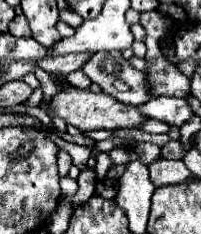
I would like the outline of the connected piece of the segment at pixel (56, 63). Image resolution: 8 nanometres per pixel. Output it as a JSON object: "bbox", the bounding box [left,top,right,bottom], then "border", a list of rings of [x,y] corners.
{"bbox":[37,53,91,75],"border":[[[71,53],[71,55],[61,55],[61,57],[43,59],[43,61],[39,61],[37,65],[39,65],[41,69],[45,69],[47,73],[51,73],[51,75],[55,75],[55,73],[67,75],[67,73],[77,71],[89,57],[91,57],[91,53],[83,53],[83,55],[75,55],[75,53]]]}

